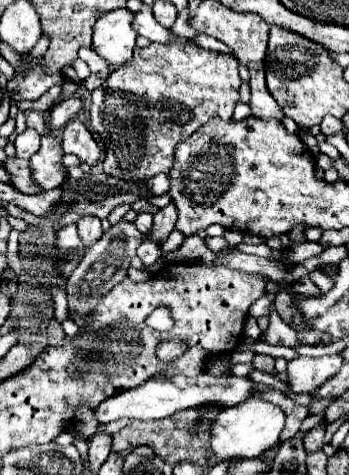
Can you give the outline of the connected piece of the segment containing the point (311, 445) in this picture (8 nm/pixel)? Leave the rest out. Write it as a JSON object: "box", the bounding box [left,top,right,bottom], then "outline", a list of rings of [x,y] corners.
{"box":[304,421,326,453],"outline":[[[324,421],[318,423],[310,433],[306,433],[304,447],[306,447],[308,453],[314,453],[314,451],[322,449],[322,445],[324,445],[324,433],[326,433],[326,423]]]}

